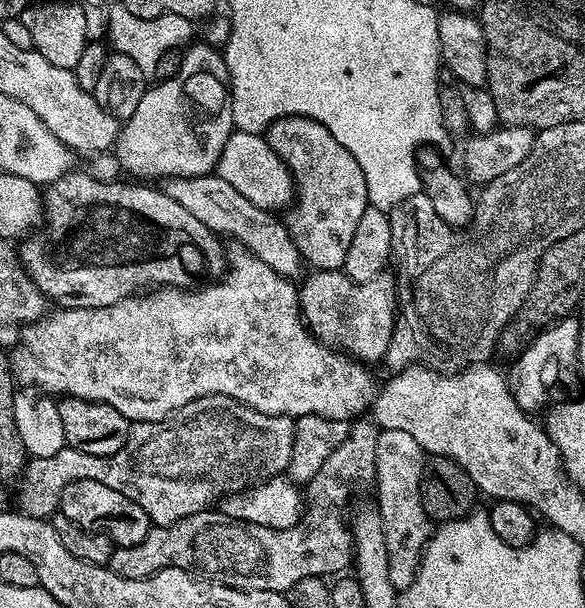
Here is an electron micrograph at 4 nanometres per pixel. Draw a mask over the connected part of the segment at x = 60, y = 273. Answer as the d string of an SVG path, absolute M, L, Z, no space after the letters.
M75 169L45 188L44 226L37 233L21 240L17 253L18 258L26 266L27 273L32 277L32 281L42 290L42 294L46 296L51 304L58 303L54 305L62 309L72 307L111 307L120 301L145 292L147 289L161 289L164 287L194 289L203 281L221 280L227 274L227 248L224 244L222 245L223 240L215 235L212 229L208 229L208 225L204 225L204 221L200 221L194 214L188 213L188 209L184 209L184 205L180 205L180 201L172 201L172 197L168 197L165 190L158 188L157 191L154 188L157 186L143 185L138 181L130 181L134 183L122 182L109 183L108 181L100 181L96 176L91 175L89 170L82 169L81 171L81 169Z

